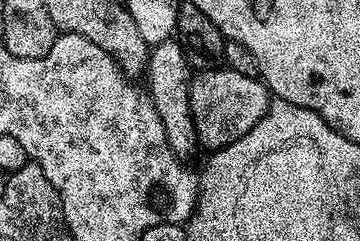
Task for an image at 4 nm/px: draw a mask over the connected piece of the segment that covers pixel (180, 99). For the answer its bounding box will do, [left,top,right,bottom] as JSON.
[143,38,199,157]

